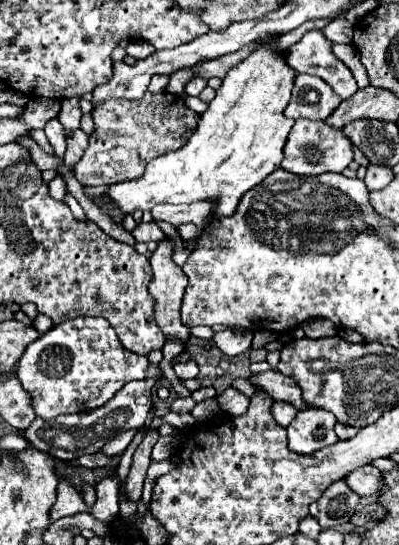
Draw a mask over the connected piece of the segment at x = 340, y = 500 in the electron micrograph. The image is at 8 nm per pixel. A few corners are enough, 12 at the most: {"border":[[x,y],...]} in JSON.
{"border":[[339,479],[309,505],[323,529],[351,521],[359,495]]}

